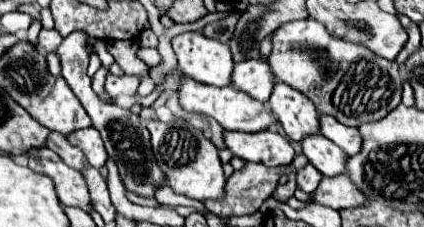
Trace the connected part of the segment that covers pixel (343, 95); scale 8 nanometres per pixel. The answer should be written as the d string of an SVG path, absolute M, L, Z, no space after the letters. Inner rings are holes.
M314 19L290 21L272 35L268 65L276 79L304 93L320 113L332 115L348 127L380 121L400 105L402 79L398 63L372 53L366 45L338 39Z

